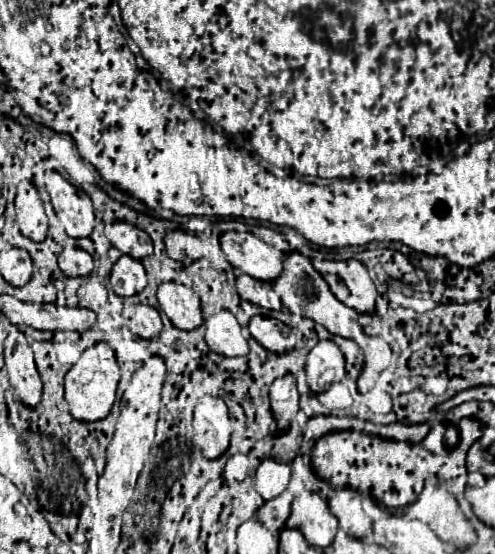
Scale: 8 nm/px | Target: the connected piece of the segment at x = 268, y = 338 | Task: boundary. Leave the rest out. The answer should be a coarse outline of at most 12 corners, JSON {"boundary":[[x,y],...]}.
{"boundary":[[255,315],[249,333],[271,353],[297,343],[293,331],[273,317]]}

